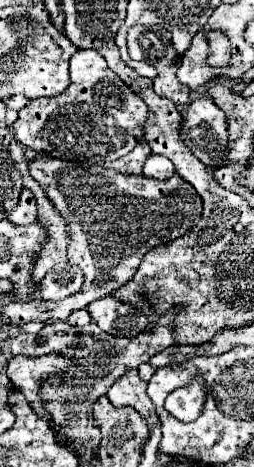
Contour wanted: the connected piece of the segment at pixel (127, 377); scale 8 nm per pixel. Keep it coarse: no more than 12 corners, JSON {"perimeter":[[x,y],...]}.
{"perimeter":[[128,370],[108,390],[114,406],[132,406],[154,426],[154,404],[138,370]]}

